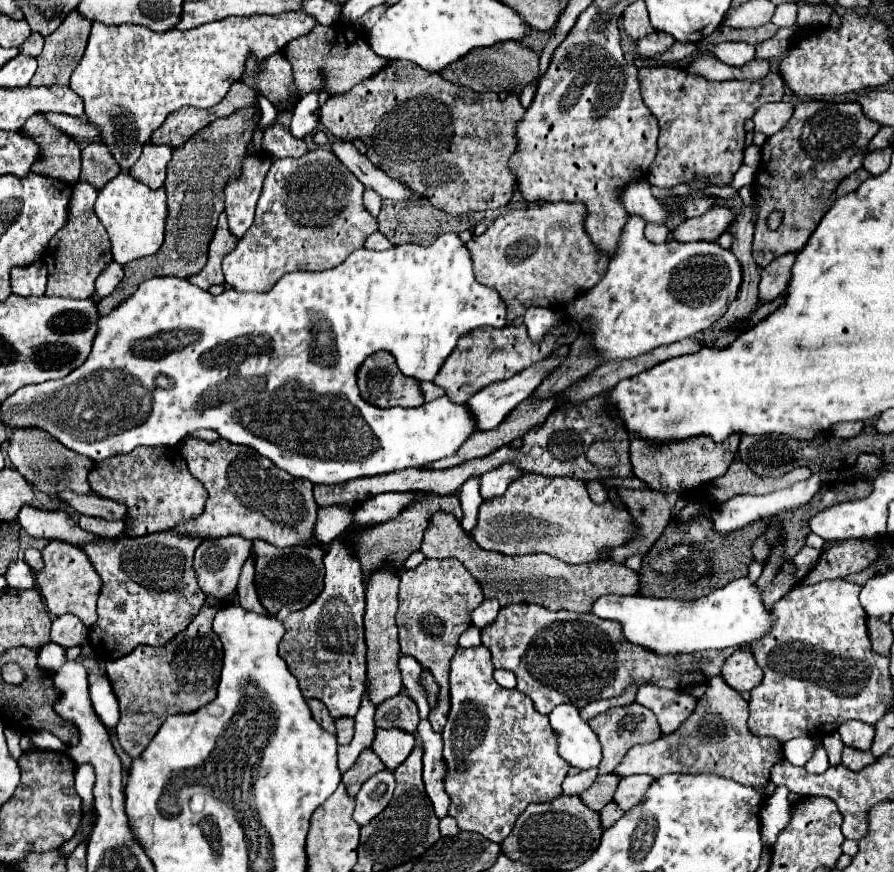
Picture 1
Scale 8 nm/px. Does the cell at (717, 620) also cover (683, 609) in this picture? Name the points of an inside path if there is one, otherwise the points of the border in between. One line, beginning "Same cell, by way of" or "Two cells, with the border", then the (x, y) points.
Same cell, by way of (700, 619)

